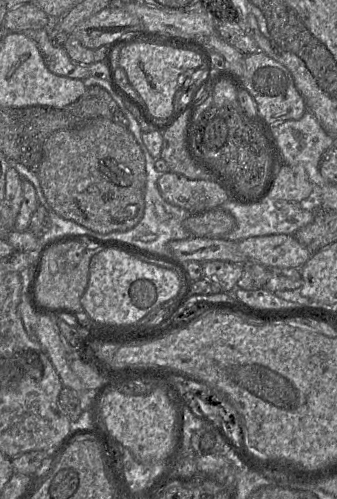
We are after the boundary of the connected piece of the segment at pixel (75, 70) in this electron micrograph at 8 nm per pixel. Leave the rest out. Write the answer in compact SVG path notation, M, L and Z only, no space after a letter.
M46 29L22 32L37 45L46 67L52 73L72 79L85 80L90 76L87 65L81 65L70 59L63 47L54 46Z

